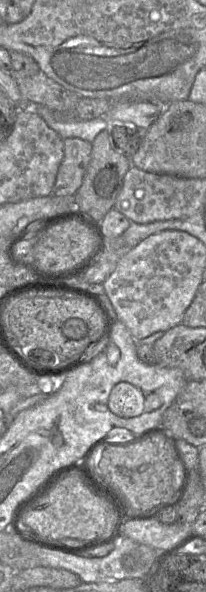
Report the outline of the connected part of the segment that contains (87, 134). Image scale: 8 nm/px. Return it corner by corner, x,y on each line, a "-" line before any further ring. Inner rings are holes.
33,106
35,112
40,115
47,125
54,130
62,140
79,138
92,144
95,137
102,131
110,133
110,124
106,123
106,117
82,121
60,121
54,117
53,111
43,106

